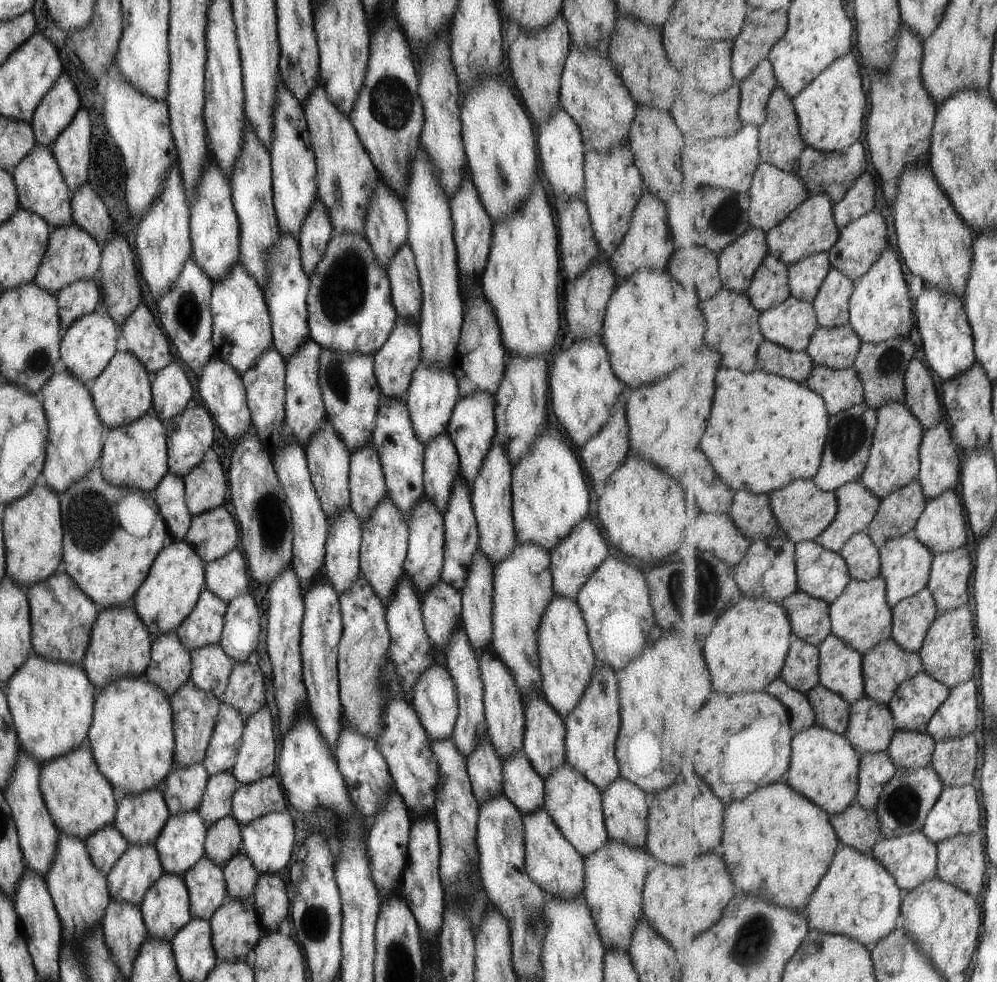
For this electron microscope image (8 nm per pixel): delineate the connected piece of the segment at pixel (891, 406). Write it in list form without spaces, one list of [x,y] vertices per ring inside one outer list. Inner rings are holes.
[[[890,401],[877,412],[878,428],[874,446],[871,447],[870,459],[861,481],[876,497],[883,500],[918,478],[921,467],[920,448],[925,430],[906,404]]]

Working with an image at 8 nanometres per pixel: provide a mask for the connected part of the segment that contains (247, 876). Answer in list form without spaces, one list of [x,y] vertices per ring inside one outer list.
[[[243,852],[237,853],[222,866],[227,898],[250,899],[258,872]]]

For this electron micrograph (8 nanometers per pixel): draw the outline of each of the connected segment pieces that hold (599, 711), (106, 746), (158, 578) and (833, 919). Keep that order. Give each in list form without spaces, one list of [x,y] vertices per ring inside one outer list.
[[[597,663],[590,676],[589,684],[579,699],[579,704],[567,713],[563,722],[566,732],[564,736],[566,762],[585,779],[591,781],[600,792],[618,776],[618,766],[614,755],[614,742],[620,719],[618,712],[617,673]]]
[[[138,675],[137,677],[121,677],[97,691],[92,710],[92,721],[89,725],[88,731],[86,732],[85,744],[92,752],[92,758],[95,759],[95,764],[97,765],[99,772],[108,780],[108,783],[113,787],[113,790],[116,791],[118,796],[123,796],[123,794],[129,793],[138,795],[139,793],[144,793],[150,789],[159,788],[162,780],[172,771],[172,768],[174,767],[174,732],[171,713],[167,695],[165,695],[164,692],[158,689],[155,685],[149,683],[143,675]]]
[[[168,539],[149,567],[145,580],[132,596],[131,605],[143,621],[151,640],[175,632],[182,620],[193,610],[204,586],[204,565],[201,557],[185,540]]]
[[[844,846],[810,898],[807,922],[818,931],[848,936],[869,947],[899,928],[903,900],[904,892],[895,877],[872,852],[864,855]]]

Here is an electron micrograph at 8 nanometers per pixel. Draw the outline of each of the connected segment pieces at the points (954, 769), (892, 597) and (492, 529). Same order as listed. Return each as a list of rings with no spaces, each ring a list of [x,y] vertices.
[[[973,735],[943,739],[936,743],[931,766],[940,776],[945,788],[964,787],[975,782],[979,748]]]
[[[914,532],[893,539],[880,548],[882,560],[881,576],[886,580],[886,597],[890,607],[894,609],[905,599],[915,596],[927,588],[930,582],[934,553],[930,551],[915,535]]]
[[[491,444],[478,475],[473,479],[470,503],[478,530],[478,550],[489,559],[492,567],[498,565],[517,544],[512,523],[511,464],[499,444]]]

